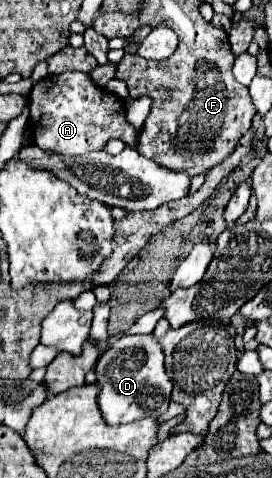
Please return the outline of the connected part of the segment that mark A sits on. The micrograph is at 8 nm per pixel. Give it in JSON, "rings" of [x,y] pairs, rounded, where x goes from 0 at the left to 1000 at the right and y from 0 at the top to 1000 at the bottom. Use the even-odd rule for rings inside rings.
{"rings":[[[232,151],[217,159],[173,159],[136,172],[107,197],[114,243],[107,276],[121,297],[158,314],[195,314],[239,326],[298,326],[335,314],[379,314],[408,289],[438,289],[474,310],[511,301],[511,268],[467,255],[460,213],[423,197],[371,188],[327,167],[313,151]]]}

